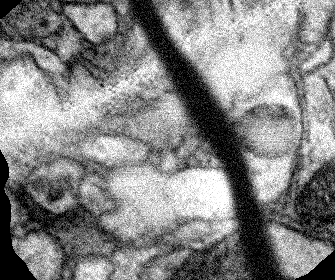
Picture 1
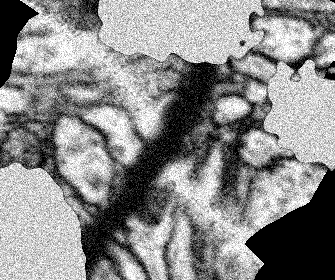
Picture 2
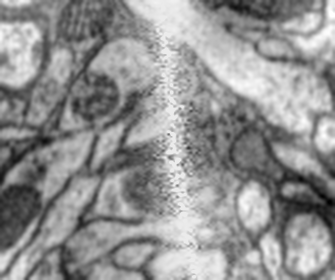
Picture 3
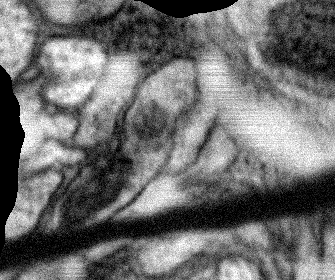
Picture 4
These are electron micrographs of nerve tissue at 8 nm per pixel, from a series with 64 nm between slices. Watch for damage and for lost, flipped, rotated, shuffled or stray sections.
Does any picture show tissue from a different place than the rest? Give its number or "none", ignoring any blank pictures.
none

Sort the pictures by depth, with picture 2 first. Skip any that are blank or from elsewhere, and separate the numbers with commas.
2, 4, 3, 1

